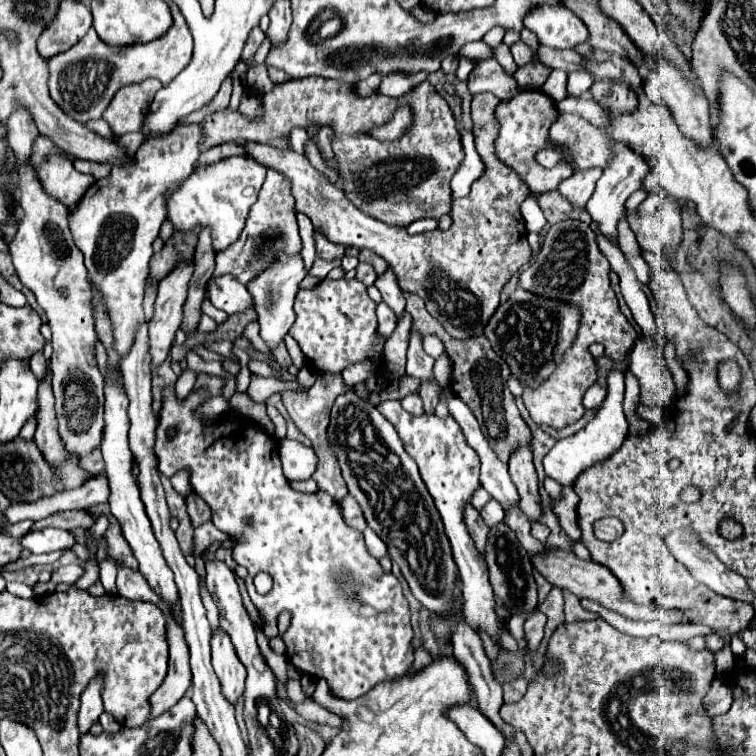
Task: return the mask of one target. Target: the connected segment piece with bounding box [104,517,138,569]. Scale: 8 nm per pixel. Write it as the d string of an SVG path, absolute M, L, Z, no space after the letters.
M110 517L110 527L108 527L108 531L104 533L106 535L106 541L108 541L108 551L110 551L110 555L118 561L118 563L122 563L122 565L126 565L126 567L130 567L130 569L136 569L138 567L138 563L136 563L136 559L134 559L134 555L132 555L132 549L130 549L130 545L128 545L128 541L124 539L124 535L122 535L122 531L120 531L120 525L118 525L118 521L114 519L114 517Z

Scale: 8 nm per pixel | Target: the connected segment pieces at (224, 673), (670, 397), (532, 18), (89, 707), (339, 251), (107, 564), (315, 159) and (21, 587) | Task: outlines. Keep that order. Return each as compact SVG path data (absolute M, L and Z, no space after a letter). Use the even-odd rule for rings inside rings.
M222 629L212 635L212 665L222 685L222 695L226 701L236 705L244 693L246 669L240 663L230 637Z
M640 337L630 351L630 371L640 381L640 401L652 407L668 407L674 401L676 385L662 357L660 337Z
M562 3L536 5L526 13L524 27L534 31L542 45L554 49L572 49L576 43L588 41L586 25L582 25L582 21Z
M94 677L86 691L82 693L82 705L80 705L80 713L78 713L78 727L80 727L80 733L88 733L90 725L98 721L98 717L102 715L104 711L104 705L102 705L102 677Z
M314 233L316 237L316 253L322 257L322 259L334 259L334 257L342 257L344 255L344 247L342 245L334 245L332 241L328 241L322 233Z
M107 559L99 564L99 579L105 589L106 594L116 595L116 563L113 559Z
M312 140L306 143L305 156L308 158L308 161L314 165L314 167L318 167L318 171L322 171L324 175L328 175L328 179L330 179L330 181L336 181L336 179L338 179L338 177L336 177L336 173L334 173L334 171L330 171L330 167L324 167L324 161L320 159L320 152L315 145L316 144Z
M18 581L8 583L8 585L6 585L6 591L12 593L12 595L18 595L18 597L24 597L24 599L28 599L28 597L34 595L34 593L32 593L32 587L28 587L28 585L24 585L24 583L18 583Z

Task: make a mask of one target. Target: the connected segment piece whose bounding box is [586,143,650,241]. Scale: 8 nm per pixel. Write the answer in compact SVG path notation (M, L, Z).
M618 143L614 145L614 157L612 157L612 161L610 161L610 167L608 167L608 169L602 173L602 177L598 179L596 191L594 191L594 195L590 197L588 205L586 205L586 209L588 209L590 217L592 217L592 221L598 223L598 229L600 229L606 237L618 241L618 221L626 215L624 201L630 197L630 193L634 193L636 189L640 189L642 177L644 177L648 171L650 171L650 169L648 169L646 161L644 161L640 155L636 155L634 151L630 151L626 145L618 145Z

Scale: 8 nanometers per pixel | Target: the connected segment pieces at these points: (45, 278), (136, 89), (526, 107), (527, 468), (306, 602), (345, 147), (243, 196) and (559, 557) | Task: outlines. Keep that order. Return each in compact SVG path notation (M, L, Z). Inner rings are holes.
M20 109L18 113L12 113L8 119L8 145L16 155L18 161L18 187L22 191L20 207L22 207L22 219L18 233L14 241L10 243L10 253L14 259L16 273L20 281L36 295L38 305L46 311L48 315L48 325L52 329L52 359L50 359L50 369L52 369L52 387L56 395L56 407L58 407L58 423L60 423L60 439L64 441L66 449L70 453L78 453L78 457L88 457L102 441L102 427L104 427L104 377L96 365L94 357L94 341L96 341L96 331L94 331L94 319L92 319L92 309L90 309L90 283L84 267L84 259L80 249L74 245L70 229L68 229L68 209L66 205L60 205L60 201L54 201L48 193L44 193L42 183L38 181L38 175L34 173L32 165L26 165L32 155L32 143L40 135L30 113Z
M146 79L142 83L118 89L112 103L104 111L104 119L108 121L112 131L116 135L140 131L144 125L144 117L150 111L150 101L160 87L162 83L158 79Z
M520 91L512 101L502 101L496 107L496 117L500 121L500 133L496 139L496 155L498 159L512 167L530 187L534 195L554 191L560 181L572 175L570 163L564 159L554 169L544 169L536 163L536 153L548 145L548 129L556 121L556 103L542 91Z
M528 445L514 449L514 455L510 455L508 461L508 471L520 495L520 509L530 517L530 521L536 521L542 513L542 505L538 495L538 477L532 465L532 451Z
M174 387L162 391L162 409L156 429L160 473L172 477L178 471L188 469L192 491L196 491L196 495L200 495L212 509L212 523L236 541L232 555L238 565L248 569L246 587L252 603L264 619L264 635L268 639L280 635L276 617L282 611L290 611L292 625L280 635L286 645L288 663L310 679L324 679L330 693L338 699L356 699L380 681L406 675L414 663L414 631L410 625L410 607L400 581L390 571L384 571L378 559L368 553L364 535L344 521L338 499L322 491L300 493L290 487L282 473L276 439L264 433L256 421L242 421L248 417L228 413L216 419L196 417L196 409L208 399L210 393L206 389L190 391L186 399L178 399ZM168 427L176 429L174 439L168 439ZM194 435L200 445L190 445ZM260 571L270 573L274 579L274 587L268 595L258 595L254 589L252 581Z
M322 77L290 79L276 85L270 93L264 95L264 117L260 121L248 121L238 111L230 109L208 115L204 119L204 145L214 147L228 141L256 141L286 149L290 129L306 129L310 123L330 123L334 127L334 161L338 173L342 175L346 197L370 217L380 219L388 225L406 227L422 217L440 219L444 213L450 213L450 179L462 163L464 151L450 107L428 81L420 83L400 99L390 99L380 93L360 99L354 95L352 85L346 83ZM400 103L408 103L414 113L408 135L392 143L380 143L374 137L366 135L368 129L386 123Z
M248 155L228 157L208 167L196 167L196 171L168 199L168 219L172 219L176 231L184 233L192 231L196 225L210 227L214 249L222 251L226 245L232 245L242 233L248 211L256 203L264 177L266 167Z
M546 549L546 553L540 553L540 557L532 557L532 565L536 567L536 571L540 571L554 587L560 589L568 589L572 591L576 597L588 597L612 611L622 613L624 617L630 619L640 619L640 621L660 621L664 625L674 625L680 623L684 619L682 613L670 613L666 609L654 607L654 605L636 605L628 599L624 599L622 595L622 587L618 583L618 579L610 573L610 569L606 569L604 565L598 565L594 561L582 561L578 559L574 553L564 551L564 549Z

